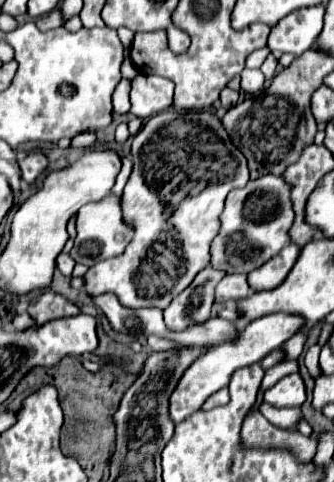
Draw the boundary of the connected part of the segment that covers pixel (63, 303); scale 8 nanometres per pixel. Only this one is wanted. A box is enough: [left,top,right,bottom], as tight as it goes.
[28,292,80,324]

